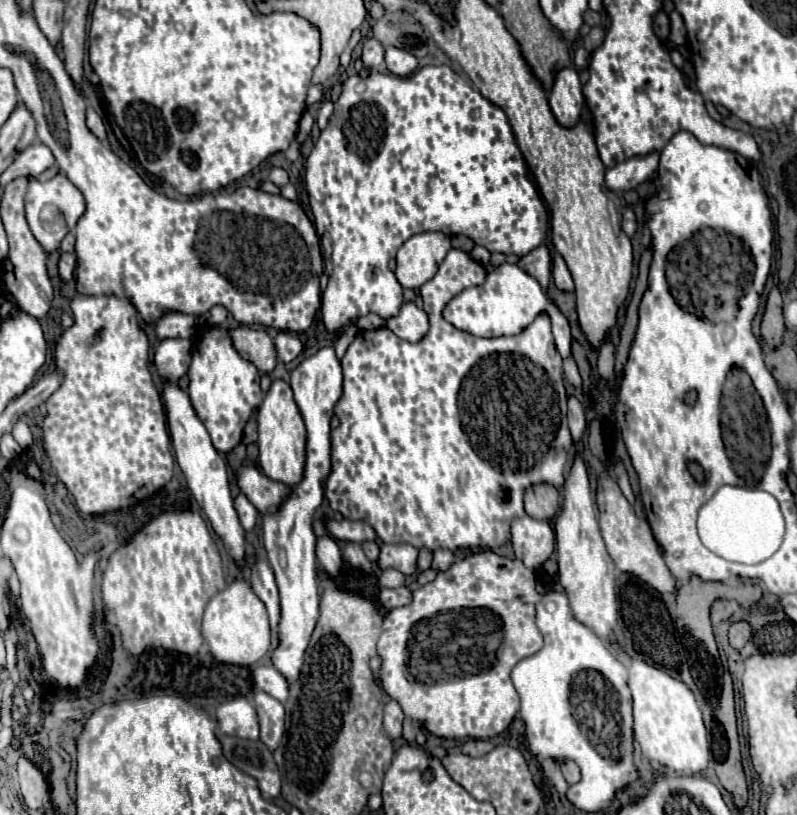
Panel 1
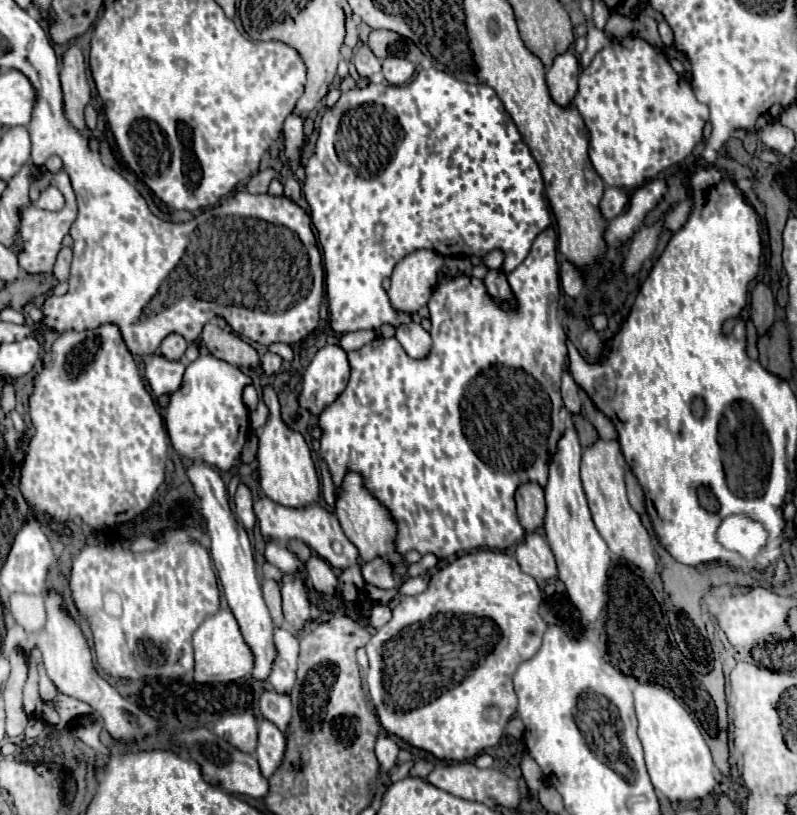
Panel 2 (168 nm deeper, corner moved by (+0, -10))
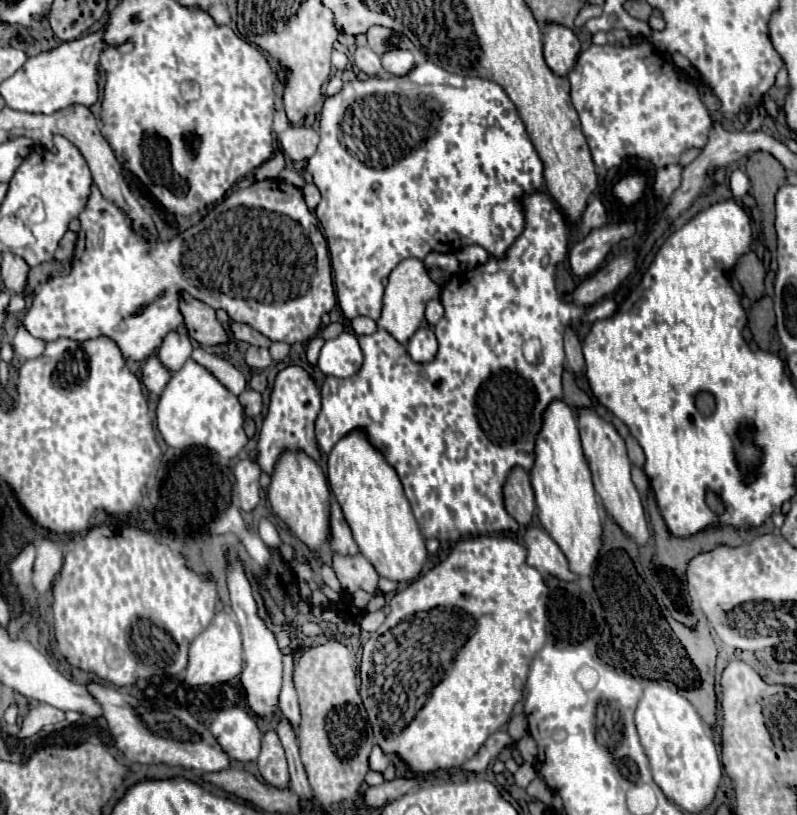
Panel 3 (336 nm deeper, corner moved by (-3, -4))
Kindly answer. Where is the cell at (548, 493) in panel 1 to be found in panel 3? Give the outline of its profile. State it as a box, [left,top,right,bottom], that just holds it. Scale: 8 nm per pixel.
[503,468,535,526]

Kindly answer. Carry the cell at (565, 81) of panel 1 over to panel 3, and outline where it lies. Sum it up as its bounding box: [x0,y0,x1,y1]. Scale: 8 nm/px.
[543,24,579,76]

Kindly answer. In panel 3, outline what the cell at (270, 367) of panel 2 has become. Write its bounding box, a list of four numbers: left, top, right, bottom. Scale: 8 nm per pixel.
[245,346,273,370]

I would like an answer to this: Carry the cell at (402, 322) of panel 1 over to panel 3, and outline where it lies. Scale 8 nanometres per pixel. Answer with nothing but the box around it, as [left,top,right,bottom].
[407,326,437,362]

